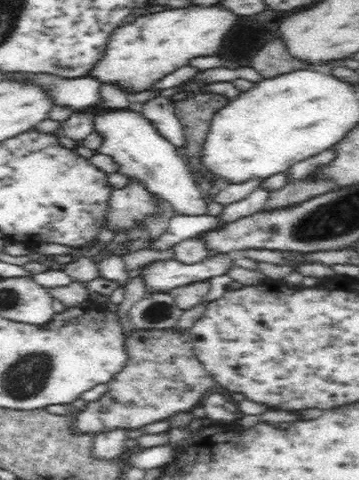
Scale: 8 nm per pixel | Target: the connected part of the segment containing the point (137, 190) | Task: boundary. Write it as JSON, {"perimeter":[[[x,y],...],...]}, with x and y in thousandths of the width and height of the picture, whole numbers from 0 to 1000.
{"perimeter":[[[357,381],[337,394],[312,396],[309,440],[292,475],[315,479],[318,488],[343,479],[359,483],[426,442],[432,423],[421,402],[393,383]]]}

